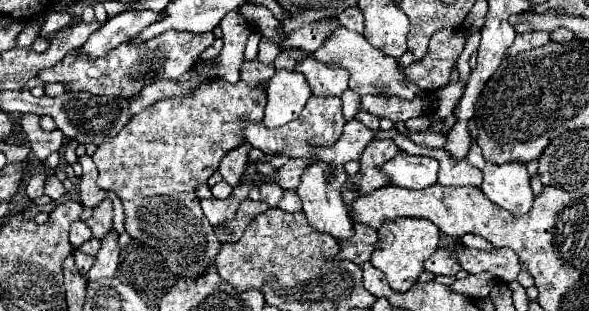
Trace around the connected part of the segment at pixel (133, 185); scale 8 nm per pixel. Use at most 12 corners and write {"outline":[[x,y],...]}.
{"outline":[[218,79],[134,115],[92,155],[126,233],[220,253],[194,197],[262,87]]}

